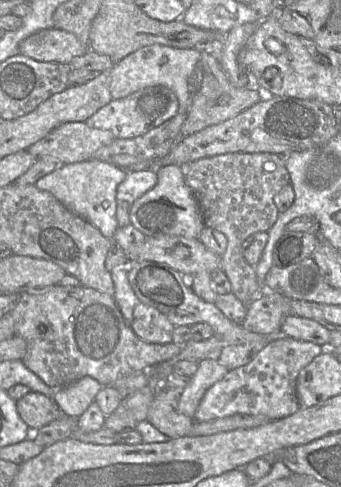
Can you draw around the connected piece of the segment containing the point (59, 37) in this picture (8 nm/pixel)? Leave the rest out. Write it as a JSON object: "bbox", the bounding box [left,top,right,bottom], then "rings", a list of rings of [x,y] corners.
{"bbox":[19,28,88,64],"rings":[[[56,28],[35,32],[19,44],[20,54],[40,62],[69,64],[73,58],[85,54],[88,50],[88,44],[83,44],[74,34]]]}

